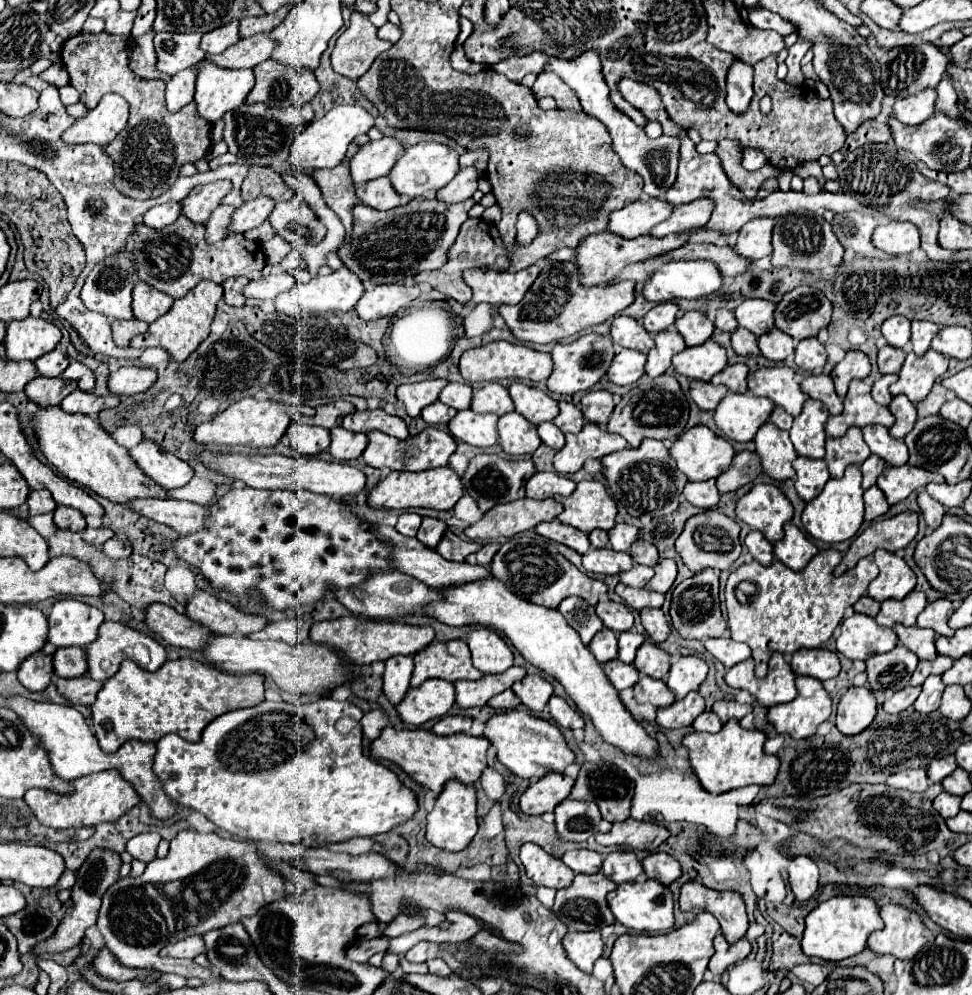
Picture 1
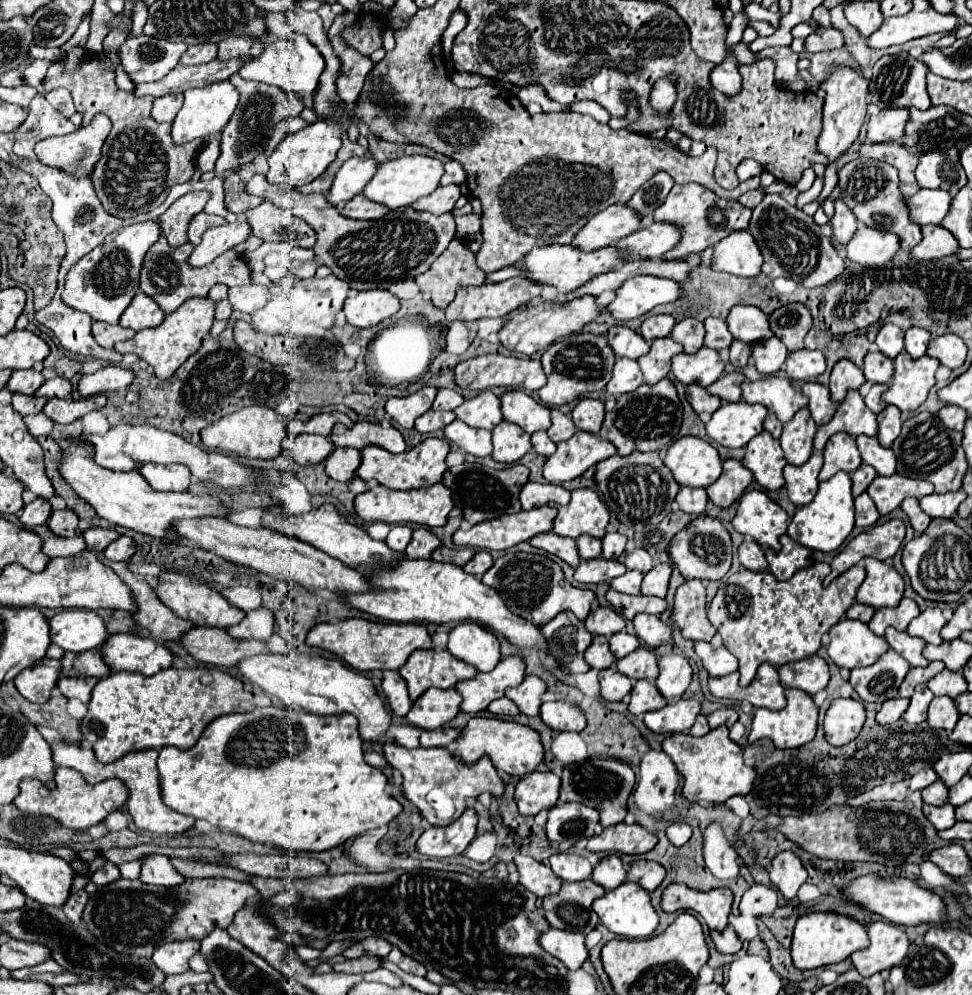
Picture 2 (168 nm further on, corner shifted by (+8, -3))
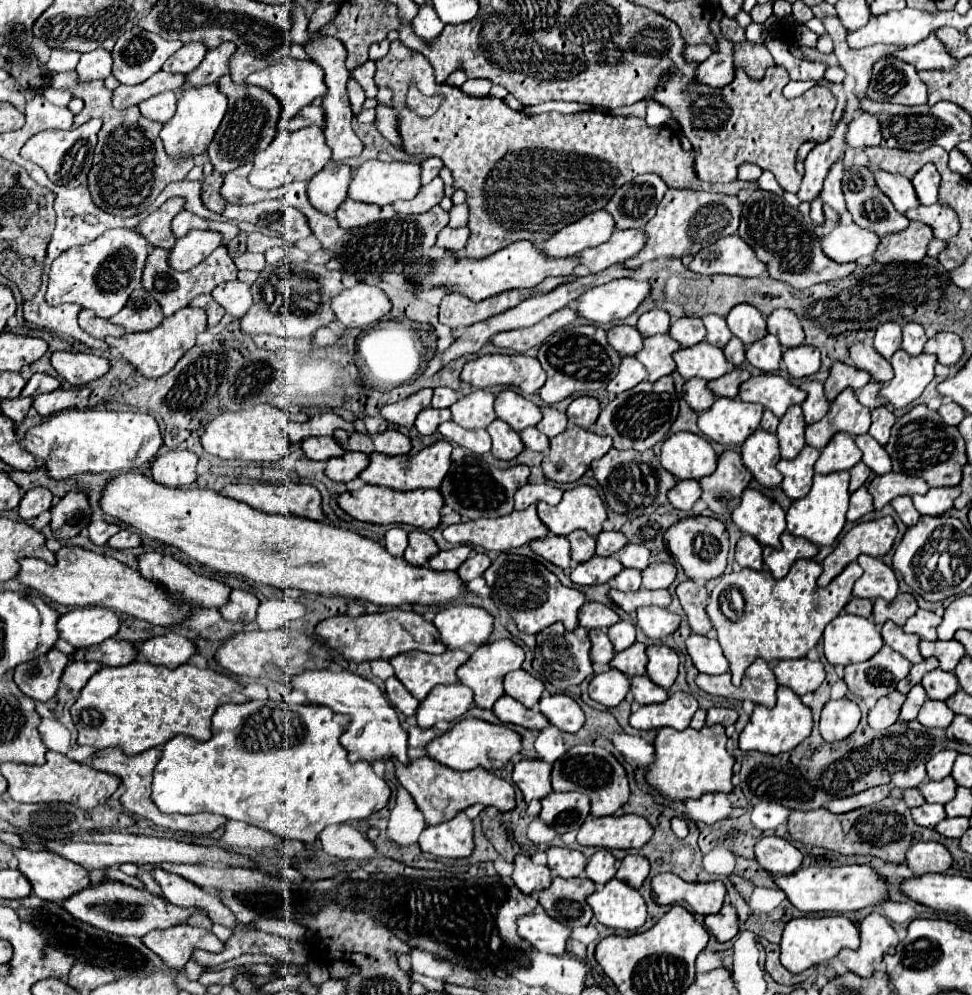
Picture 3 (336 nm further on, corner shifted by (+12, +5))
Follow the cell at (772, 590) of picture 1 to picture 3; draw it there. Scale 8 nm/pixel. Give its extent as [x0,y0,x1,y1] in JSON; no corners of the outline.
[706,560,862,686]

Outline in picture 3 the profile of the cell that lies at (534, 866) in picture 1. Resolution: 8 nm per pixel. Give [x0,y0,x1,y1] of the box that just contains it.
[512,854,552,894]

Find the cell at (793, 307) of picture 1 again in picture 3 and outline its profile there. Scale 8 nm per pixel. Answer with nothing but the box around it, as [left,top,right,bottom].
[768,310,804,348]

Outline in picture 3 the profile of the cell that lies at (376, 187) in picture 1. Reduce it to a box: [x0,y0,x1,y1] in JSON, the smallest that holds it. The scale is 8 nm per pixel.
[336,198,380,230]

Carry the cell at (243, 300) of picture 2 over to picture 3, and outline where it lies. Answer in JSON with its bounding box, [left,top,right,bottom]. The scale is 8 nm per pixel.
[212,280,252,318]

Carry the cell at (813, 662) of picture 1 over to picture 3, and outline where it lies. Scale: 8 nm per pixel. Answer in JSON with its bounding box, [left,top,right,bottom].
[774,658,824,696]

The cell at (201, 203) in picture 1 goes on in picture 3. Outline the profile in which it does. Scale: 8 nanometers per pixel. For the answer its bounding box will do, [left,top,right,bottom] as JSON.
[136,198,184,250]

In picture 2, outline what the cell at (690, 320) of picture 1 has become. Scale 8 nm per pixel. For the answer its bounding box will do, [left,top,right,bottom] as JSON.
[670,318,704,354]

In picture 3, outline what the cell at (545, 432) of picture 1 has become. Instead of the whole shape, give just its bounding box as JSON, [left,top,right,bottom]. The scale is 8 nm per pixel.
[520,428,548,452]

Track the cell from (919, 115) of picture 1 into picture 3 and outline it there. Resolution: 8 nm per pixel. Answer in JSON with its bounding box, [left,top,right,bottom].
[846,116,882,148]

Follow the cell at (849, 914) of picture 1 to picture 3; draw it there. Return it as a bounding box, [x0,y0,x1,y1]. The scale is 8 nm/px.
[780,916,860,974]

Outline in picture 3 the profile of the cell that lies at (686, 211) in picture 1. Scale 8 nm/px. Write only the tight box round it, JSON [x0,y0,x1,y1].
[580,230,644,274]

